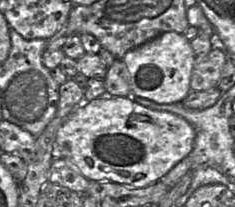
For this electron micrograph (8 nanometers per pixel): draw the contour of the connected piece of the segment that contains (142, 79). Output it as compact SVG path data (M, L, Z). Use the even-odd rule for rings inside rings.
M166 32L128 51L122 58L129 73L131 97L158 104L180 103L191 91L191 76L196 55L183 34Z

